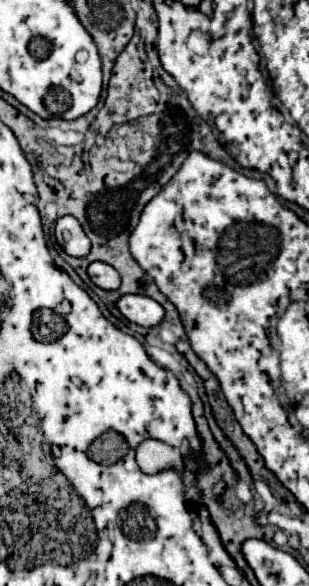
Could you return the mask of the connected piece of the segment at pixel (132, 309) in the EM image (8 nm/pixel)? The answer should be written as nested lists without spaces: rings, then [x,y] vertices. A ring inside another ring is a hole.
[[[123,295],[117,303],[119,311],[141,327],[155,327],[163,321],[165,309],[155,299],[145,295]]]

